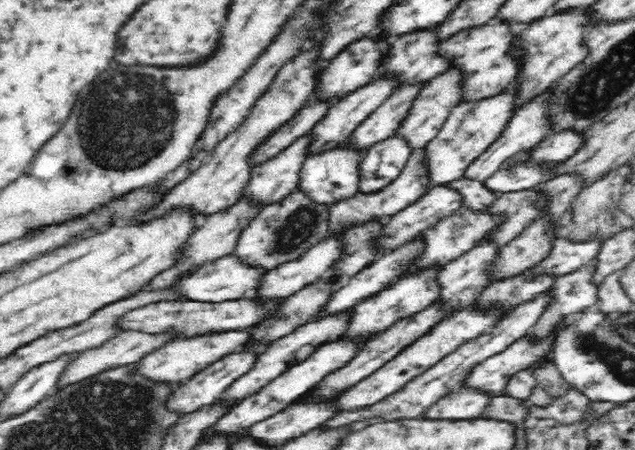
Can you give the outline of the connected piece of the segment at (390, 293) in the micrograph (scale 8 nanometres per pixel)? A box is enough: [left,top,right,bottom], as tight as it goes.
[337,269,440,345]

